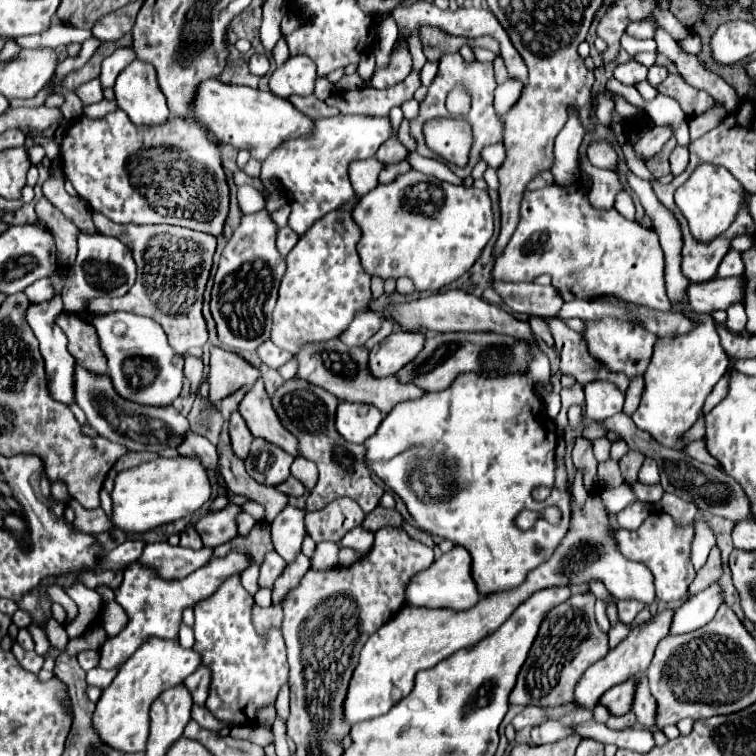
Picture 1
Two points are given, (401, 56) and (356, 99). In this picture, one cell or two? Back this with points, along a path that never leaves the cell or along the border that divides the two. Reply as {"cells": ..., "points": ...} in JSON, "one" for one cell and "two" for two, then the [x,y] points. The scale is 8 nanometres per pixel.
{"cells":"two","points":[[372,86],[379,89],[386,89],[391,88],[392,86],[397,86],[400,82],[403,82],[411,74],[411,71],[413,71]]}

